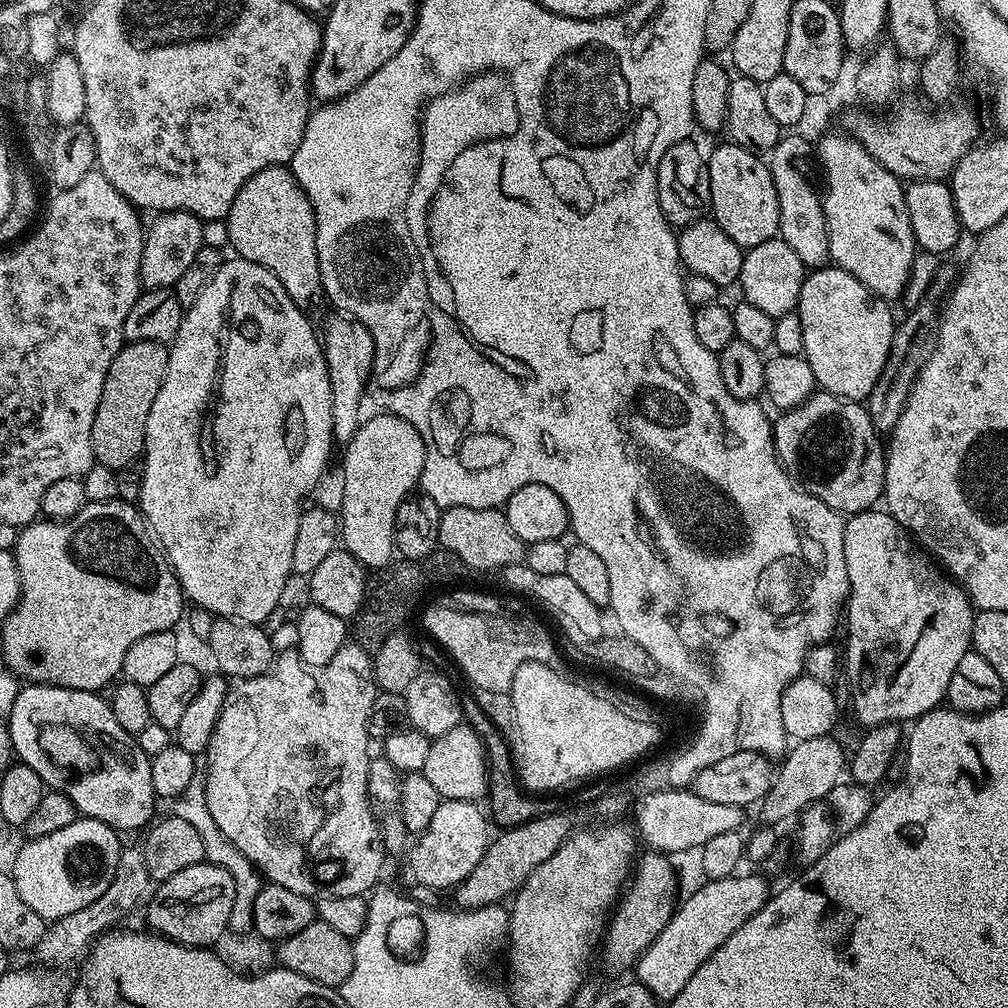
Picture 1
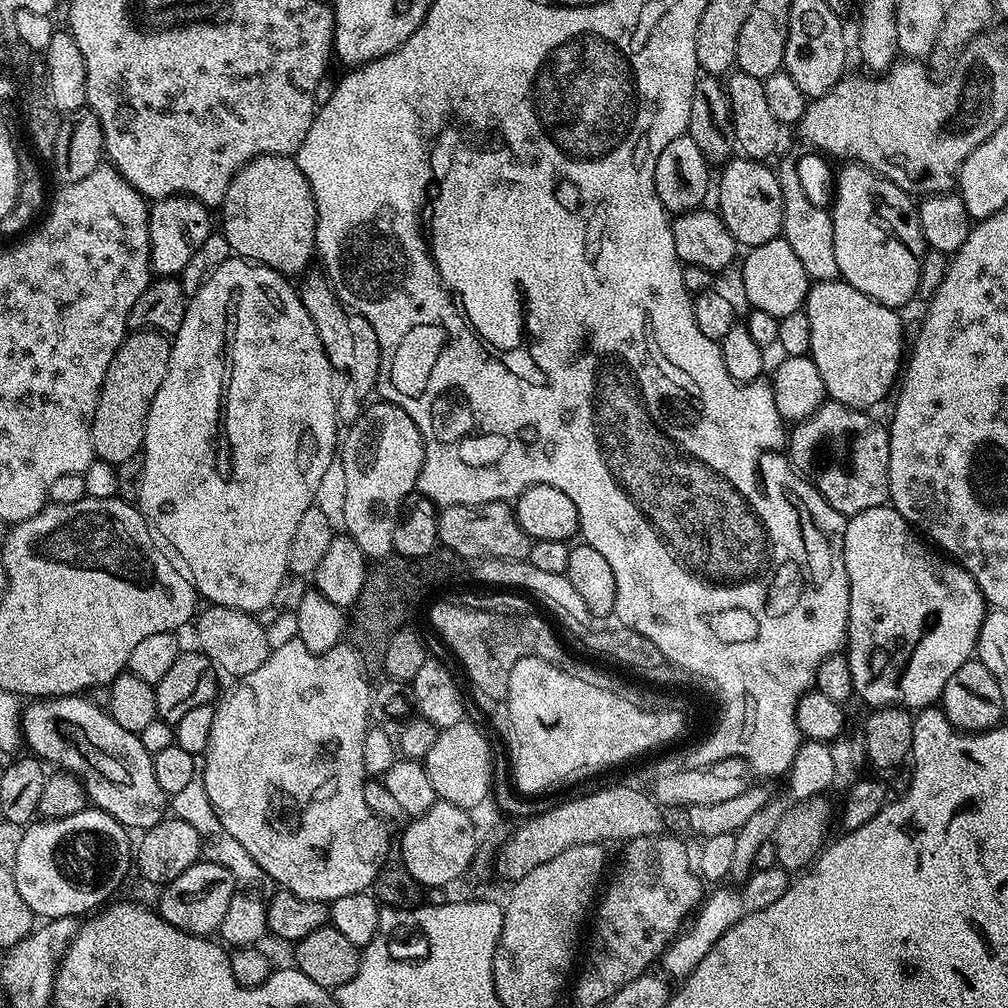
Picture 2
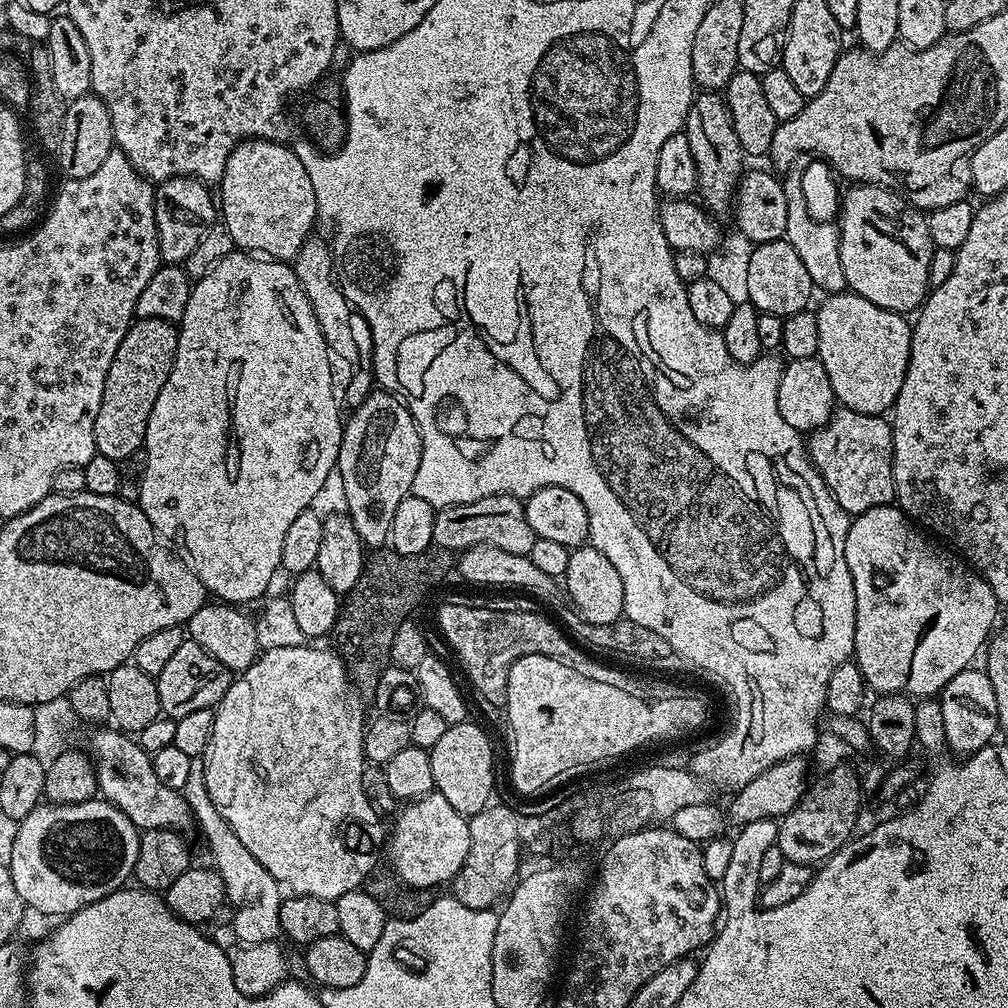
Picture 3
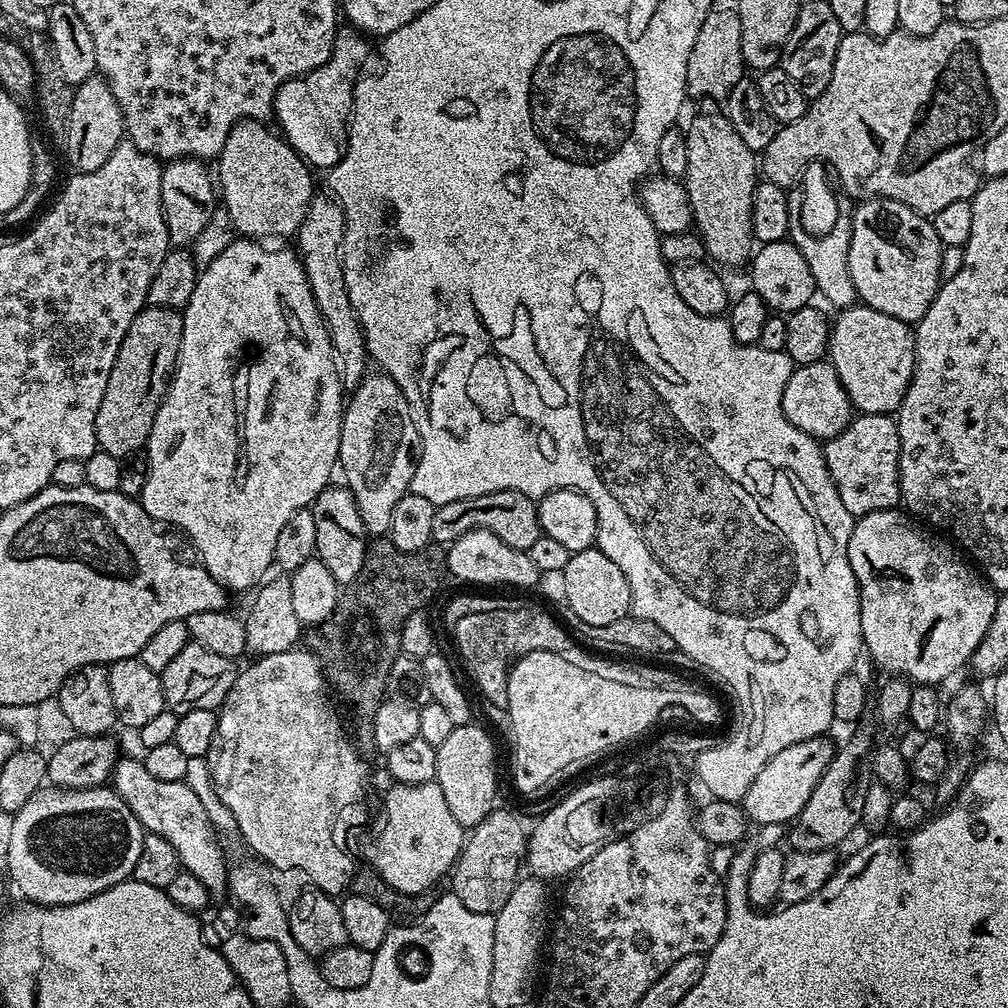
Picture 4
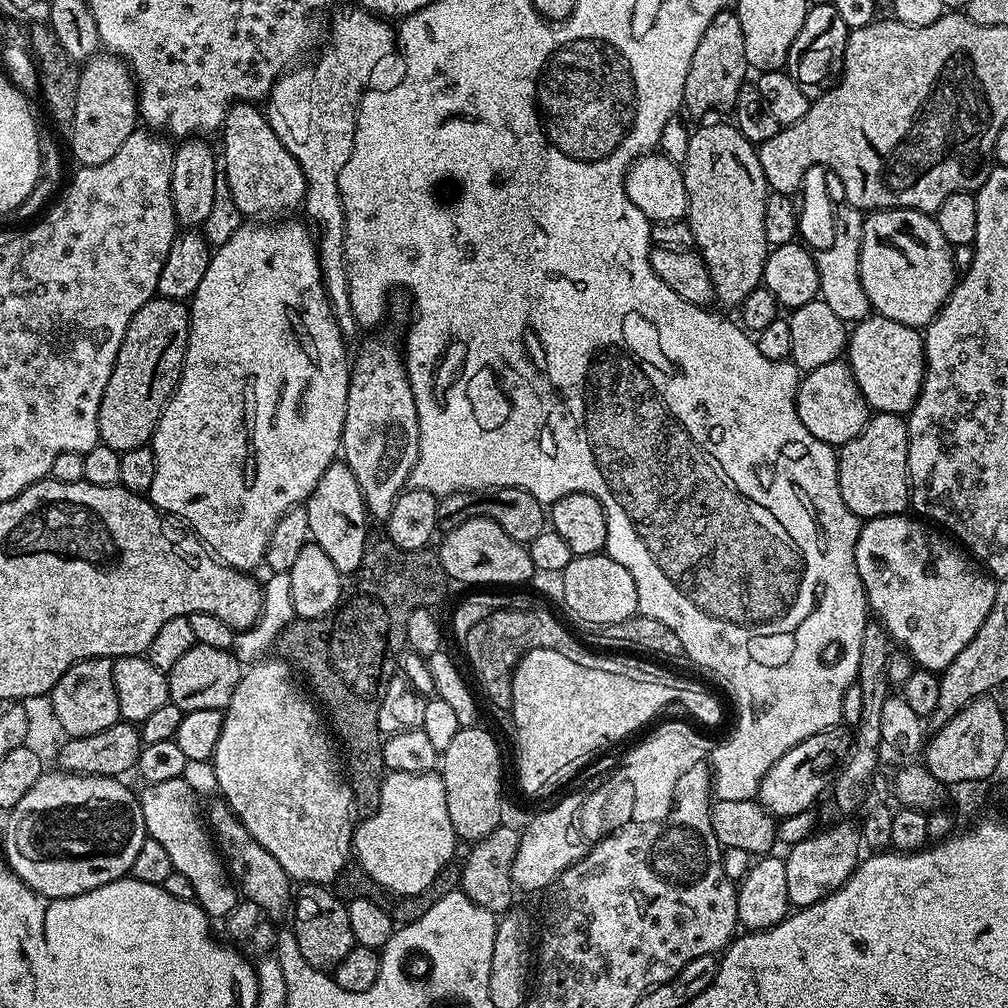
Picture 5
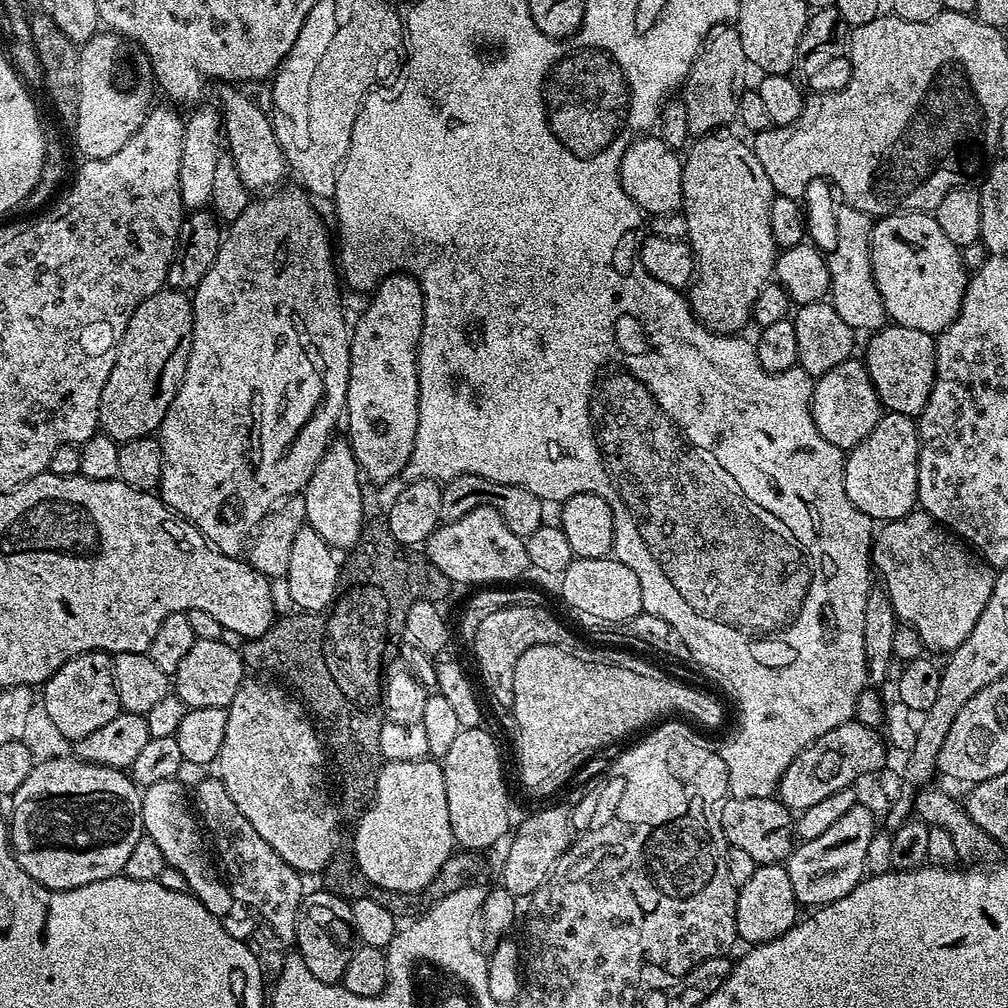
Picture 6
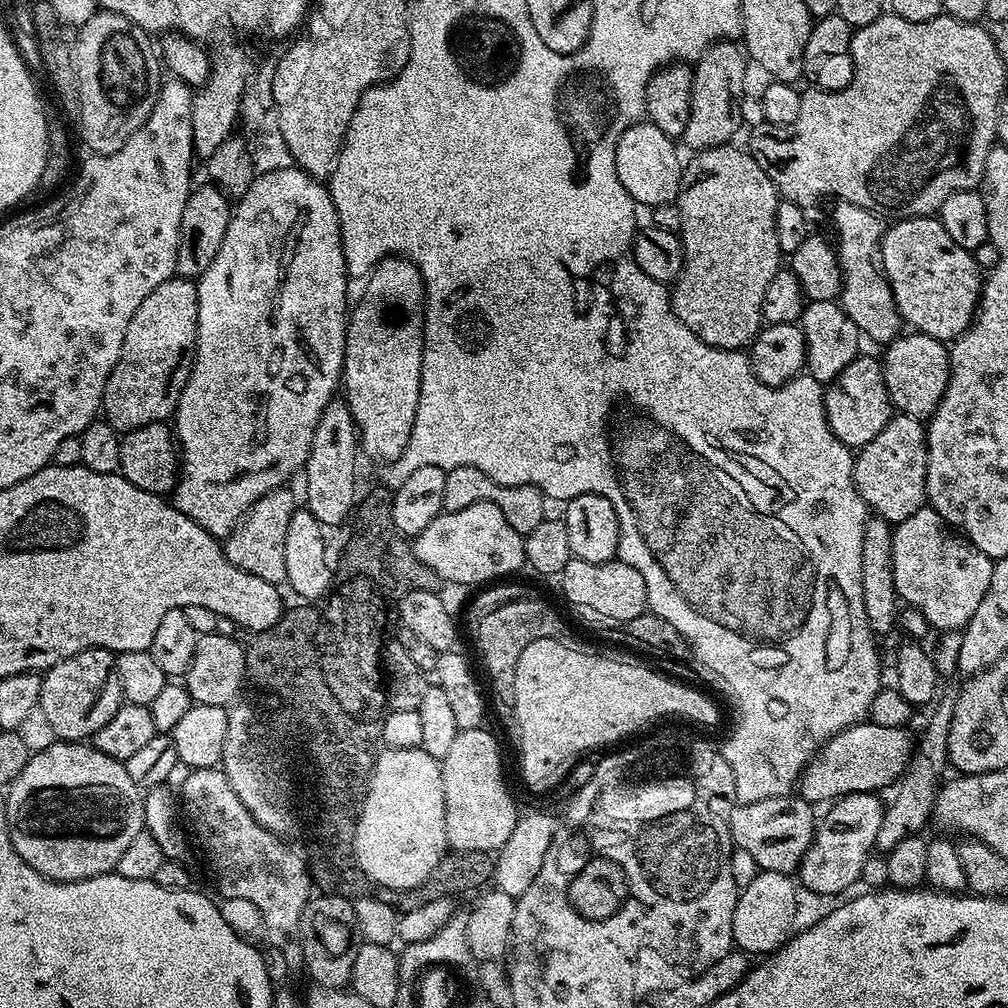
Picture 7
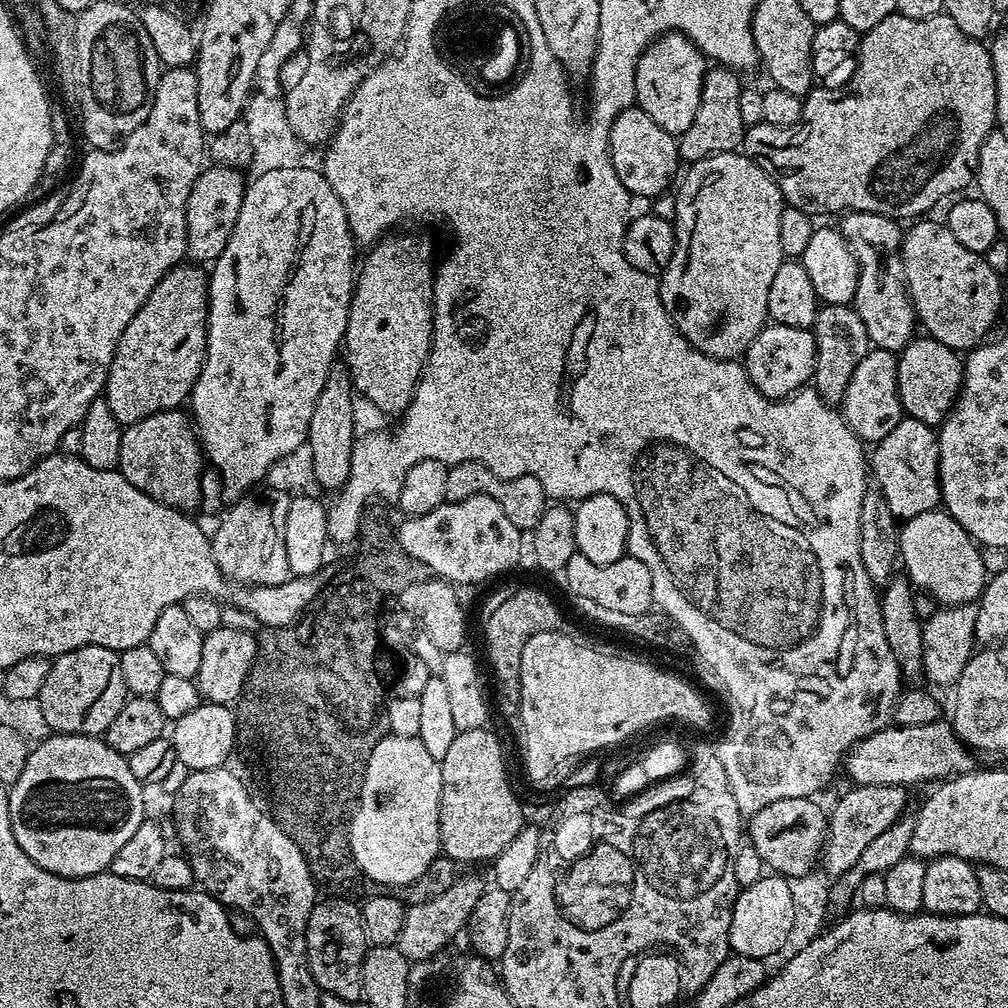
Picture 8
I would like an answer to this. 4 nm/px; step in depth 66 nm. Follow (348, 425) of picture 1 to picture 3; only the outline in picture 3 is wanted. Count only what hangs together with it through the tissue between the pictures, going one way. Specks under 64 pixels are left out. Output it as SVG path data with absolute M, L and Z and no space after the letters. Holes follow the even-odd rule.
M318 234L307 236L295 259L291 261L291 266L314 310L314 318L318 318L318 326L322 330L331 355L337 361L345 360L348 363L348 386L345 392L342 392L342 400L347 407L349 404L349 409L355 410L374 391L372 335L368 325L358 322L352 304L336 283L336 263L332 257L332 245L325 237L323 240Z

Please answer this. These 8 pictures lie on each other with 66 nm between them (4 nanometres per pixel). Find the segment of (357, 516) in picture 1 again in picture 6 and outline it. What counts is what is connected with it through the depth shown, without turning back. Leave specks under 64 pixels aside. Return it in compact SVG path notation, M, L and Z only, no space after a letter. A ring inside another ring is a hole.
M393 274L387 276L376 285L371 293L372 305L360 316L360 321L354 324L350 332L350 343L348 353L350 354L350 378L348 379L348 389L346 390L346 424L348 420L348 433L346 439L352 445L354 458L360 464L360 471L365 477L368 476L376 484L384 484L387 480L399 477L408 464L410 454L414 450L414 438L418 434L418 406L420 405L420 383L418 382L418 362L416 361L416 351L420 345L420 335L424 325L424 295L420 289L420 284L413 276L407 274Z

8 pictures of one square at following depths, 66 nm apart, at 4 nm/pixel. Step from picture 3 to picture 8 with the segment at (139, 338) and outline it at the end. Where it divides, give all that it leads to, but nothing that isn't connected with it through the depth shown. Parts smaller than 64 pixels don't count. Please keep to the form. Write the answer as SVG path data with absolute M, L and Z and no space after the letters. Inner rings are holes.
M181 262L171 268L150 290L150 298L142 302L138 314L130 318L130 326L122 330L114 358L110 362L108 381L104 383L102 399L110 406L114 418L122 426L150 418L150 414L179 409L192 395L198 374L204 369L206 334L208 333L208 276L205 269L192 262Z

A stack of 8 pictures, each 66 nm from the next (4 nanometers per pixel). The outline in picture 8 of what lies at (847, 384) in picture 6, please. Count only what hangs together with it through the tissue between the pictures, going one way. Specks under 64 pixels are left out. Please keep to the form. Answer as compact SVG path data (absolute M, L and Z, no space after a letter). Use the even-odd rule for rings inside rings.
M869 347L866 358L858 362L854 375L850 378L850 386L846 386L846 394L842 401L842 415L850 426L850 430L865 445L875 446L879 440L886 438L894 426L904 419L906 413L898 394L897 353Z

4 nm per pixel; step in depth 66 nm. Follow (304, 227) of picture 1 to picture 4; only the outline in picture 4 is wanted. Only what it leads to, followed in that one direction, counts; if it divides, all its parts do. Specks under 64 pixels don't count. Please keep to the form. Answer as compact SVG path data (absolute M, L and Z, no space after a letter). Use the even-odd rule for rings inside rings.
M240 120L231 128L226 144L216 158L216 180L220 189L222 206L230 214L233 229L243 237L256 240L262 236L293 237L305 220L306 210L316 195L313 171L304 159L288 144L281 135L266 128L263 121Z

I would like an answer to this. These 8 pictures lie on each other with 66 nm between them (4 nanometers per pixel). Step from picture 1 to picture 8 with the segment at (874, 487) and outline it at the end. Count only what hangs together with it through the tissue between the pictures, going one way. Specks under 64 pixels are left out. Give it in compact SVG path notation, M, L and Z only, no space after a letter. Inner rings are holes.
M905 415L898 426L894 426L894 430L871 449L871 479L872 476L876 479L873 480L875 487L880 489L882 498L886 498L886 506L890 506L890 514L894 514L897 521L918 518L918 514L934 512L941 507L937 435L933 425Z

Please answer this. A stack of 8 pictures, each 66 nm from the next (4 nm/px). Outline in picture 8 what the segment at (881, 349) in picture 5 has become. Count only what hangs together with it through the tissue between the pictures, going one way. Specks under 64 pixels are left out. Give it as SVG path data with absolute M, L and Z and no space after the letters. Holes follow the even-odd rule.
M914 338L899 353L898 366L898 394L907 415L913 416L918 422L939 426L944 417L956 402L960 393L960 384L964 381L964 365L957 349L946 346L942 342L931 338Z

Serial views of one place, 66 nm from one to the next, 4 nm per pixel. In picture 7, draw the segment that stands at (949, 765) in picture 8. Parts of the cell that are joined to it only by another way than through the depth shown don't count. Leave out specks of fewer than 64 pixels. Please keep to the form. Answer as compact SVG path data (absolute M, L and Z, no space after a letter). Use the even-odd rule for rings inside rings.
M871 722L852 724L844 728L836 736L830 737L816 752L816 755L809 760L804 771L800 773L798 781L798 795L807 800L813 806L819 806L823 800L835 802L841 796L849 796L855 792L876 792L889 784L895 785L908 768L908 761L912 758L914 747L913 737L907 736L904 728L894 726L878 726Z

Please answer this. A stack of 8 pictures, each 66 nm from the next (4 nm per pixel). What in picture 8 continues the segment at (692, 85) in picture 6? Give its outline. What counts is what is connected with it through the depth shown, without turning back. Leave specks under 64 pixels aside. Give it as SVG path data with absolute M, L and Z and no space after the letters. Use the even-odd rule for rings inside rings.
M712 66L705 71L698 114L694 114L690 130L679 133L678 136L681 161L695 162L714 154L734 152L743 145L746 125L742 122L742 109L738 106L742 91L740 80L737 73L723 66Z

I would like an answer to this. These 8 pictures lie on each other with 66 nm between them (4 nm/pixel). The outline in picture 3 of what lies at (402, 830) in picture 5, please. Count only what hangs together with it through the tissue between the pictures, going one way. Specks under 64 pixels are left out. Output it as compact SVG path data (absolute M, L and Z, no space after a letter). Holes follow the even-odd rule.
M435 790L418 800L405 803L395 817L396 829L391 829L386 852L392 855L391 871L412 888L435 889L436 884L452 882L463 868L470 849L468 820L442 794Z

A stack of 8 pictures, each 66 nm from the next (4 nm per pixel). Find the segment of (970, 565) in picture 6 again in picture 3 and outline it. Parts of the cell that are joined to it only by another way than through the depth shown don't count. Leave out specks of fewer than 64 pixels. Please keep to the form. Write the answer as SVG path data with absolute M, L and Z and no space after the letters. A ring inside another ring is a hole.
M883 504L877 508L866 510L849 523L846 534L846 566L850 566L850 578L854 582L854 602L856 603L856 617L854 618L854 661L859 668L859 679L865 685L873 688L873 693L887 694L898 692L913 698L932 698L940 694L943 688L956 674L973 663L976 655L981 655L982 649L987 645L993 635L992 623L996 620L998 601L994 590L984 581L979 572L973 570L959 555L951 551L943 552L939 543L931 544L929 537L913 521L904 515L899 507L892 504Z

